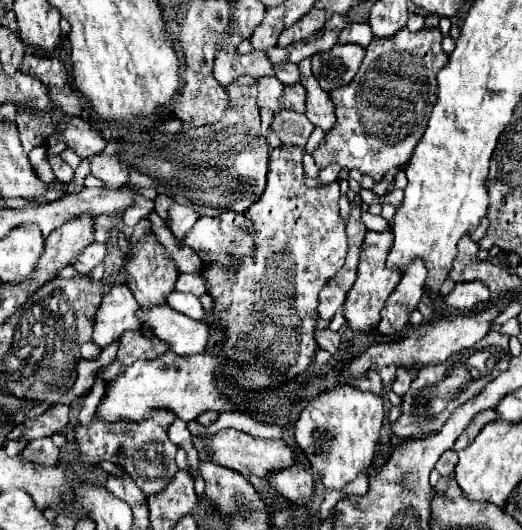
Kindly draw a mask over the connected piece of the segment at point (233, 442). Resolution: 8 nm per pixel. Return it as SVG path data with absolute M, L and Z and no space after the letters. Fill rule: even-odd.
M223 429L211 437L205 437L205 439L195 439L195 447L199 451L199 455L205 455L205 453L213 453L213 463L219 463L221 467L227 467L227 469L233 469L245 477L249 475L257 475L257 477L267 477L269 473L275 473L275 471L281 471L281 469L287 469L291 465L297 463L297 457L293 453L293 449L289 445L285 445L285 441L271 441L271 439L257 439L257 437L251 437L249 433L243 433L243 431L237 431L237 429Z

